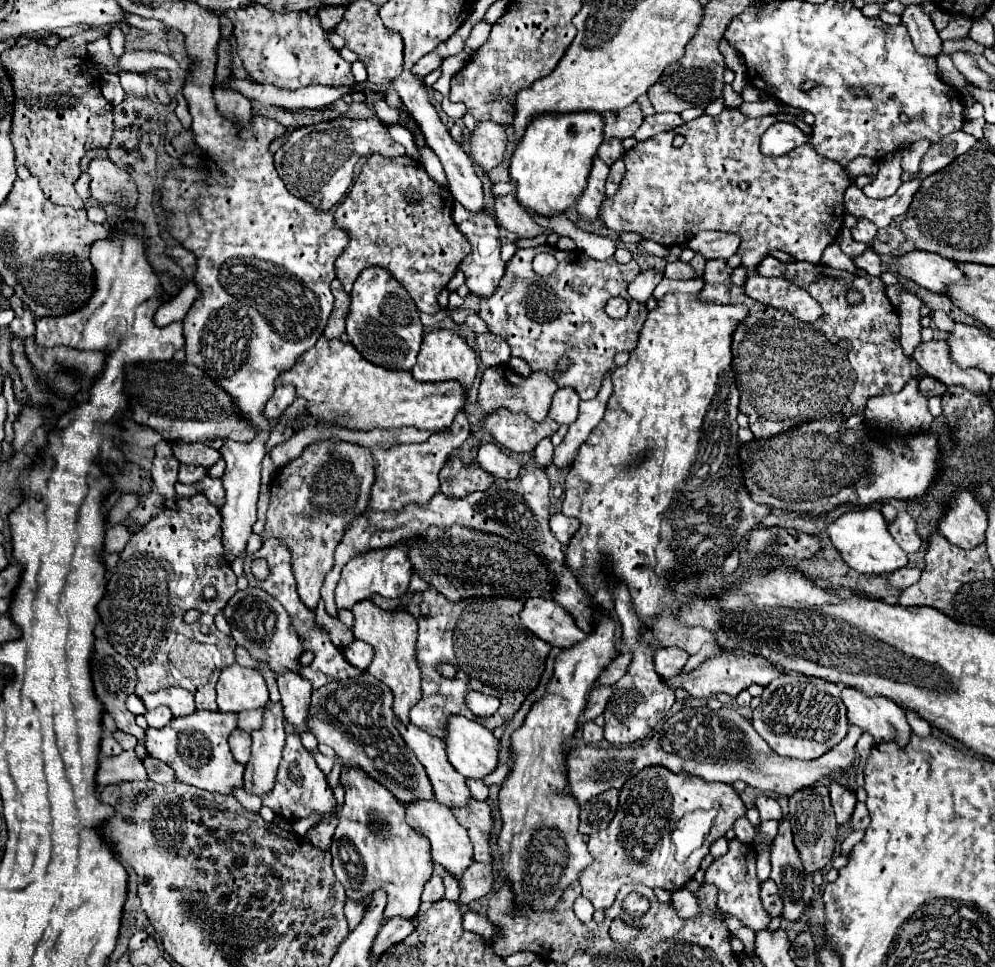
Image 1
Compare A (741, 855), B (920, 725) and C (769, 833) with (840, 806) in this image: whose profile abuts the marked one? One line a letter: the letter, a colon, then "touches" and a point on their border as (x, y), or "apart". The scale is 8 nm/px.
A: apart
B: apart
C: apart

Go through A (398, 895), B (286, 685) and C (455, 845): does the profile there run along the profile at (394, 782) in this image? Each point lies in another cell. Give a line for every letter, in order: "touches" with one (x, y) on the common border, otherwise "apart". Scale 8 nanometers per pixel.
A: touches (376, 780)
B: touches (307, 711)
C: touches (419, 798)

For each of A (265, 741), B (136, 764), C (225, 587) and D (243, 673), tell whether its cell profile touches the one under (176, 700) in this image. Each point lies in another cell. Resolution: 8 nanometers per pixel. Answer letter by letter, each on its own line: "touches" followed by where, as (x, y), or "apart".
A: apart
B: apart
C: touches (175, 686)
D: apart

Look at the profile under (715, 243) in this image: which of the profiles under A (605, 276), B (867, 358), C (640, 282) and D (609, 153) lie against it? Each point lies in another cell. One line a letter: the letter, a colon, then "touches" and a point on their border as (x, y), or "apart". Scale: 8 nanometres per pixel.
A: apart
B: touches (716, 258)
C: apart
D: apart

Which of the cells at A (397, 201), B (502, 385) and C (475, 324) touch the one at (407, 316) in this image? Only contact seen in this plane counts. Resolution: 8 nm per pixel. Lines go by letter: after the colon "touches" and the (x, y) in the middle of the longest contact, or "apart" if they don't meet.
A: touches (393, 276)
B: apart
C: apart

